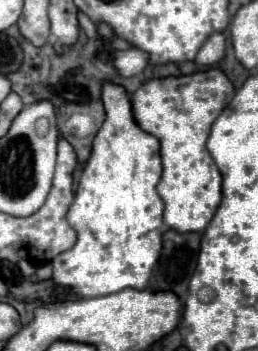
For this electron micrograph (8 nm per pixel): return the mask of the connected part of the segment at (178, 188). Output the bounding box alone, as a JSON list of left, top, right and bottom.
[132,68,234,232]

